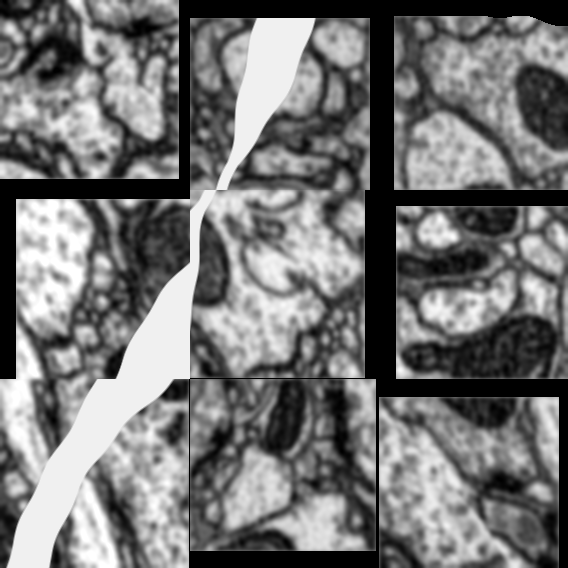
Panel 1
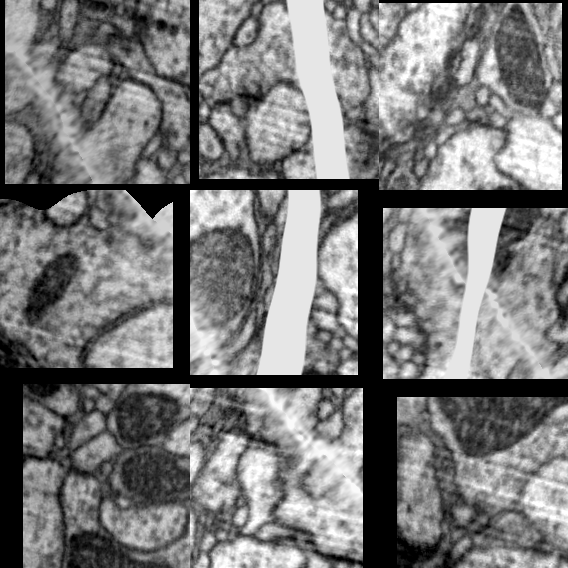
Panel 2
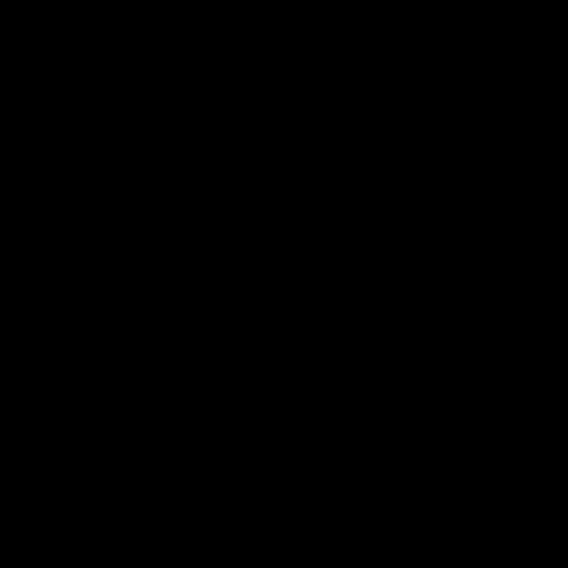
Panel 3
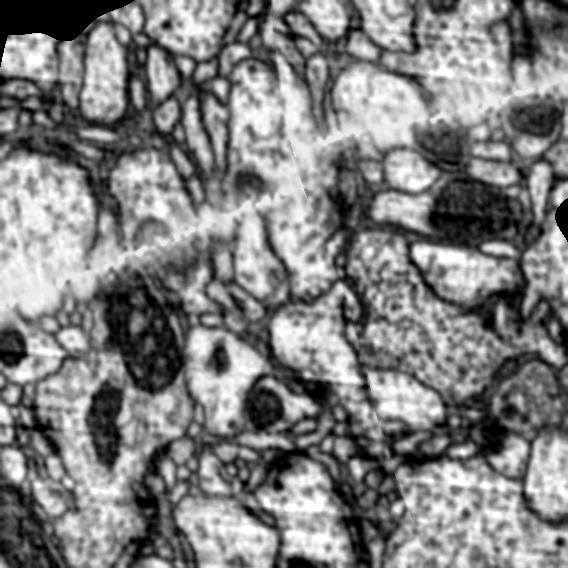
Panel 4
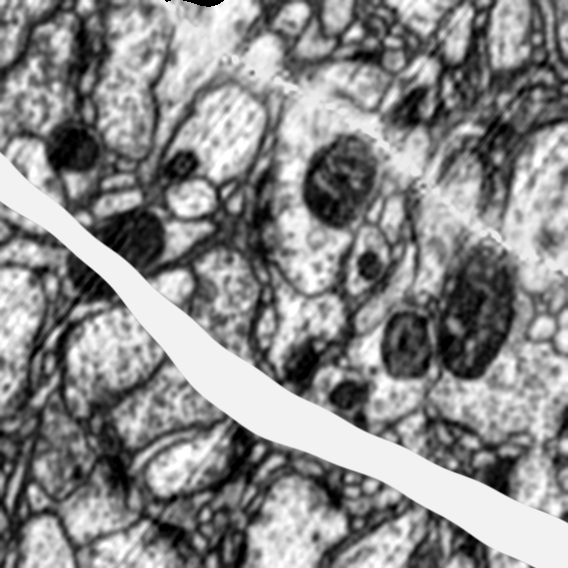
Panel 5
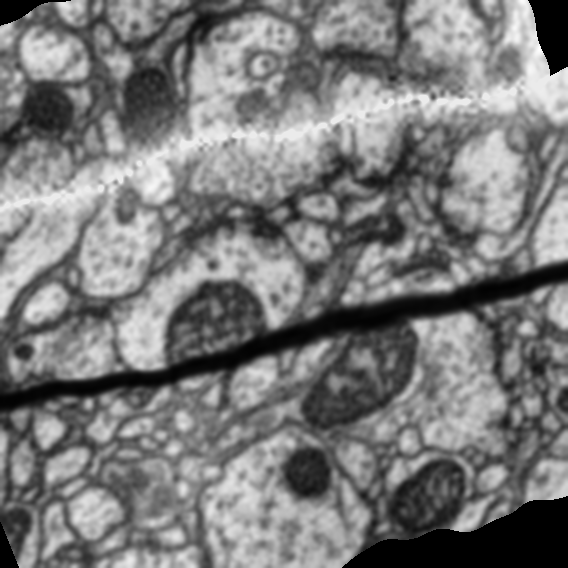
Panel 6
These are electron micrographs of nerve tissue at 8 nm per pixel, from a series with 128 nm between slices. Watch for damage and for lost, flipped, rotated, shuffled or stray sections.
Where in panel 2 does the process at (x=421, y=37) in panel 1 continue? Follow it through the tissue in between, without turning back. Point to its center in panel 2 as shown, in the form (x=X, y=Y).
(x=45, y=49)

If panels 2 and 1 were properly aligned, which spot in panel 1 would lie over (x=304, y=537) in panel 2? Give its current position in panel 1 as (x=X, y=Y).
(x=288, y=331)

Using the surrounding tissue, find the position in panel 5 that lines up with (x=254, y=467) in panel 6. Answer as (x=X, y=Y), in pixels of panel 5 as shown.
(x=523, y=182)

